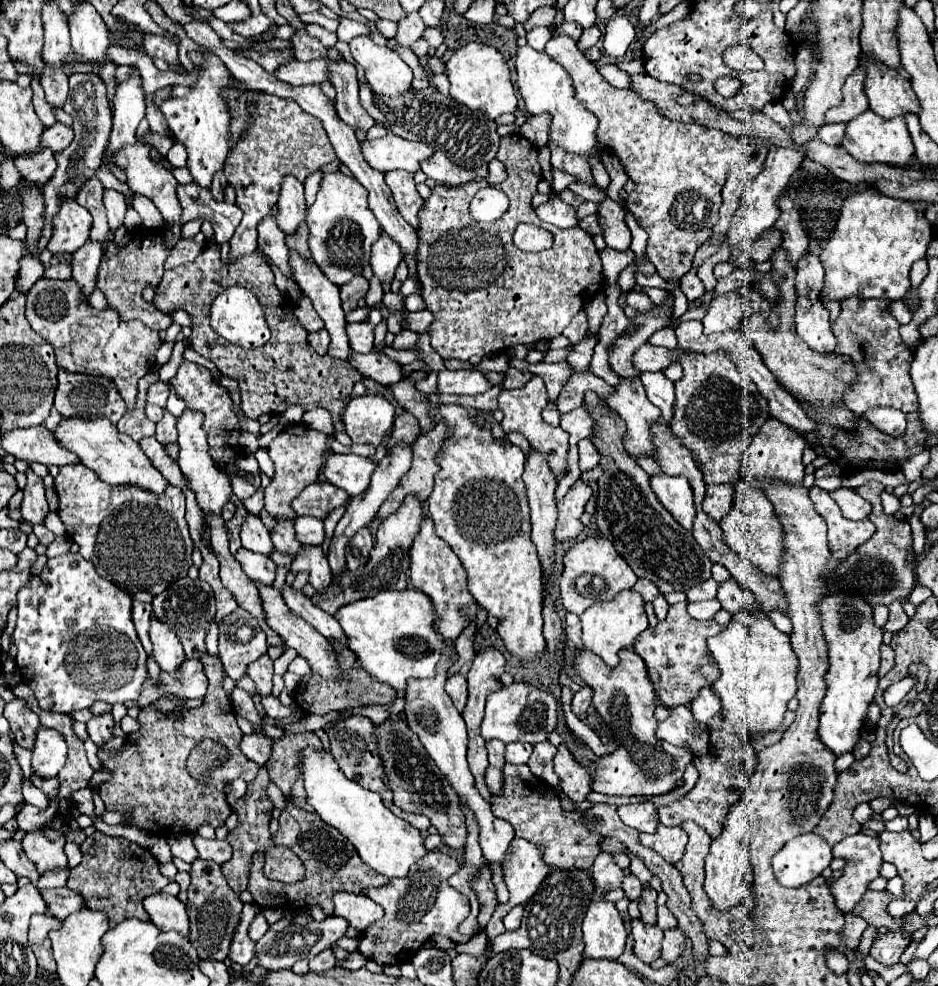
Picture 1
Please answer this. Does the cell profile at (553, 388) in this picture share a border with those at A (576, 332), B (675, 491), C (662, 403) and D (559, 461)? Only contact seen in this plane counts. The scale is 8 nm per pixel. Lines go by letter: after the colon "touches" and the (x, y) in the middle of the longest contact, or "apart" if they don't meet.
A: apart
B: apart
C: apart
D: touches (543, 384)

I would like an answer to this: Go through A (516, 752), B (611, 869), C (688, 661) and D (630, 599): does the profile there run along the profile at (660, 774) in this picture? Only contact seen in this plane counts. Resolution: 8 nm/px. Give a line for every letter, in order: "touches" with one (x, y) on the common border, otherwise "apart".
A: apart
B: apart
C: touches (647, 673)
D: touches (605, 662)

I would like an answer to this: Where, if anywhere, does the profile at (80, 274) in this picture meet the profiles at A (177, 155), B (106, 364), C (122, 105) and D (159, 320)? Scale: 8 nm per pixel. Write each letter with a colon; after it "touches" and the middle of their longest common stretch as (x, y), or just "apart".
A: apart
B: touches (79, 286)
C: apart
D: touches (98, 266)

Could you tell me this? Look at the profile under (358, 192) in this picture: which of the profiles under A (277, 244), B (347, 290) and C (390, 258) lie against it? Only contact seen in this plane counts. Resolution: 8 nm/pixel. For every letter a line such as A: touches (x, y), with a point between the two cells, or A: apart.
A: apart
B: touches (350, 280)
C: touches (372, 246)

